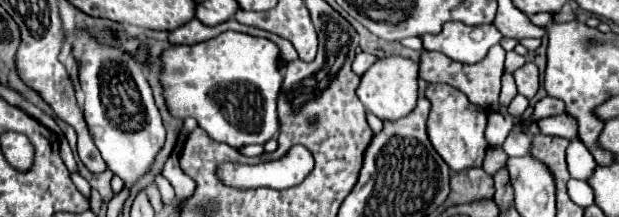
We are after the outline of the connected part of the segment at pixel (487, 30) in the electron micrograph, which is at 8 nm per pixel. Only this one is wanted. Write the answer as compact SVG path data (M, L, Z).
M449 21L437 35L423 35L423 49L439 51L459 63L477 63L487 51L501 41L501 33L495 25L469 27L465 23Z

